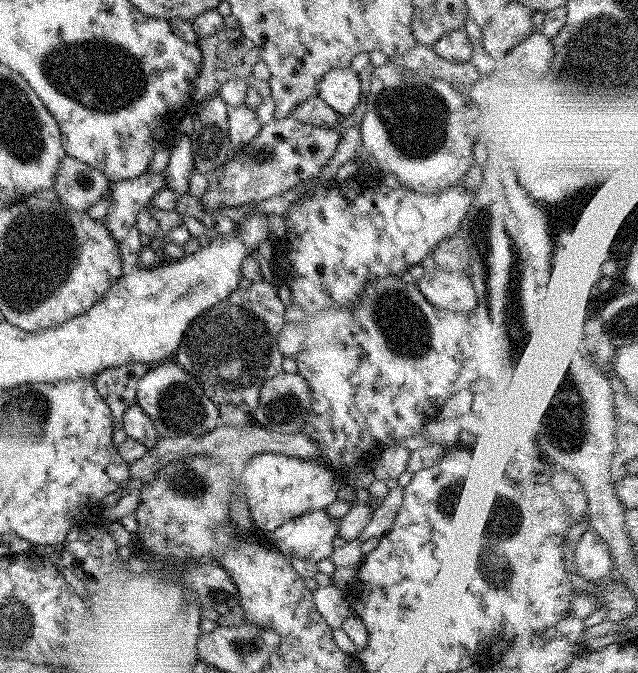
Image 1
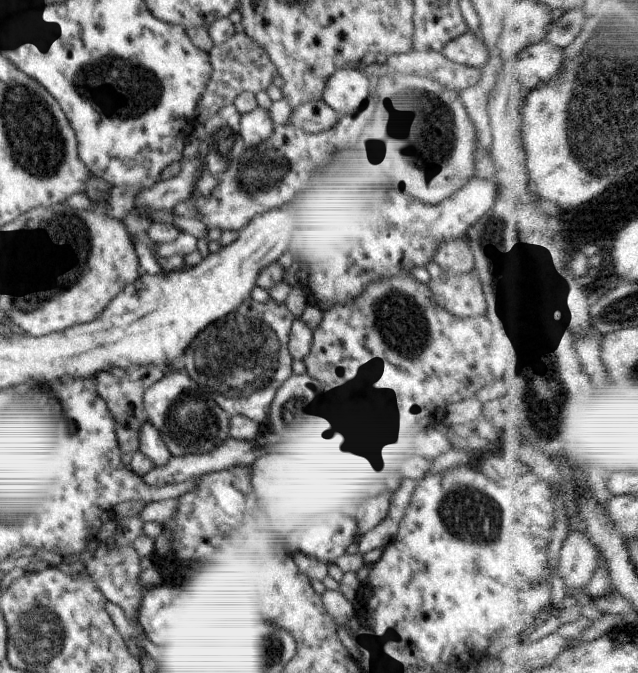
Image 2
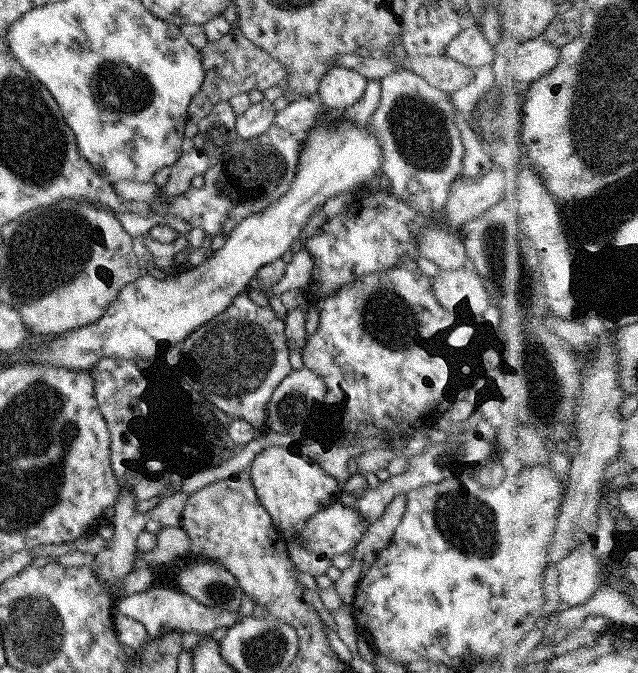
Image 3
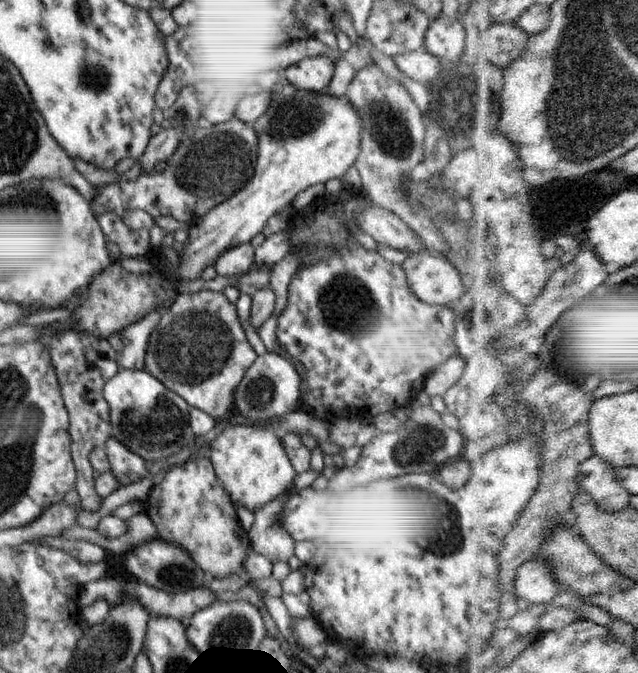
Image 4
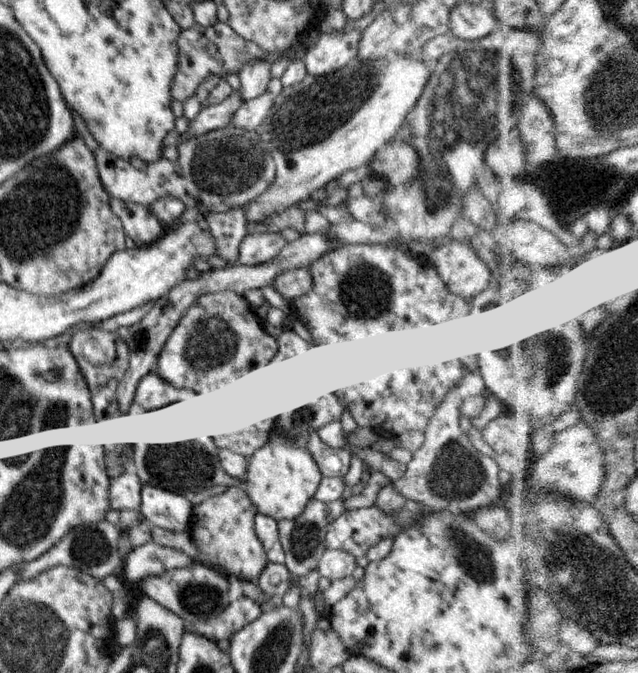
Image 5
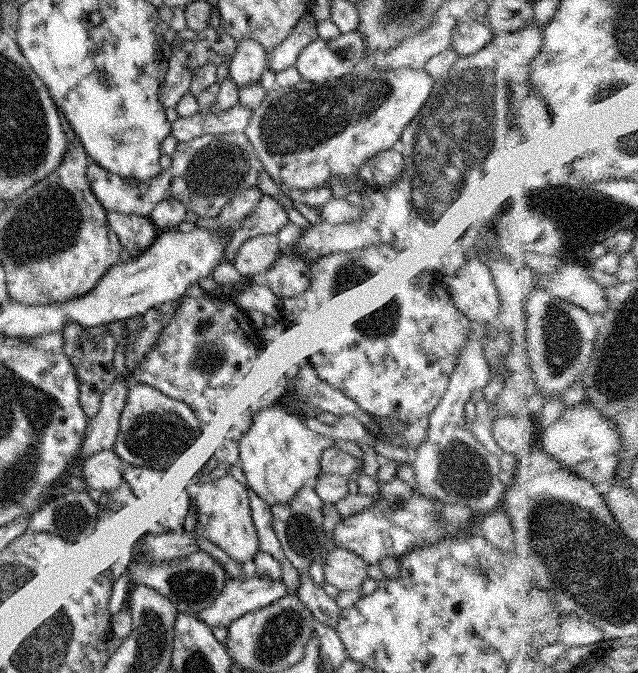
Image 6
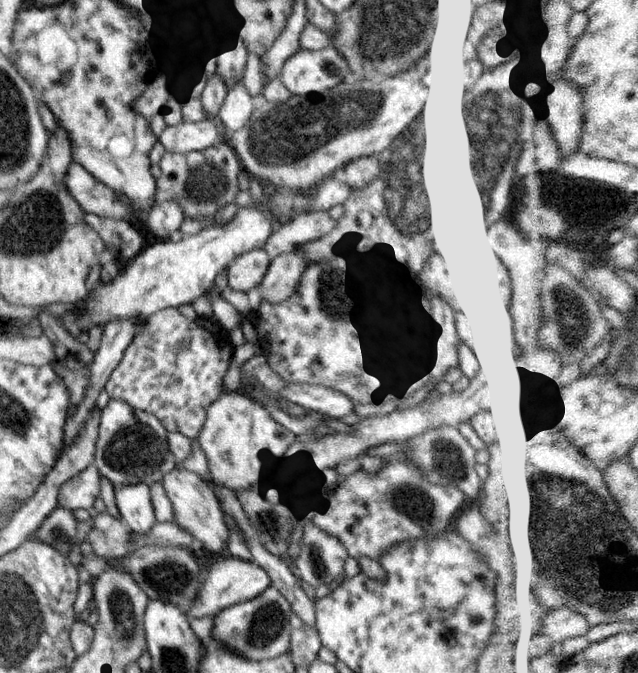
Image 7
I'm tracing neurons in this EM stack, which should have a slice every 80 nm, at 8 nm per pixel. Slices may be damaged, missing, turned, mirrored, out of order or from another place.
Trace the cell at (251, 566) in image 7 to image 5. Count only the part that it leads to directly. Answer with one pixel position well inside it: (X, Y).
(241, 613)

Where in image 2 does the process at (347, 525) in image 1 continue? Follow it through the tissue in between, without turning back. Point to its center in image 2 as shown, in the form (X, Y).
(372, 511)

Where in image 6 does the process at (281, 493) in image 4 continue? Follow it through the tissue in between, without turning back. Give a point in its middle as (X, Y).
(281, 454)

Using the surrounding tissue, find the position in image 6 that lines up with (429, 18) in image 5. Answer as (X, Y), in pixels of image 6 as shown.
(427, 37)

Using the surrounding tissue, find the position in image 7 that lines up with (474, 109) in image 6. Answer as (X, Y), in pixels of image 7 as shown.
(502, 121)

